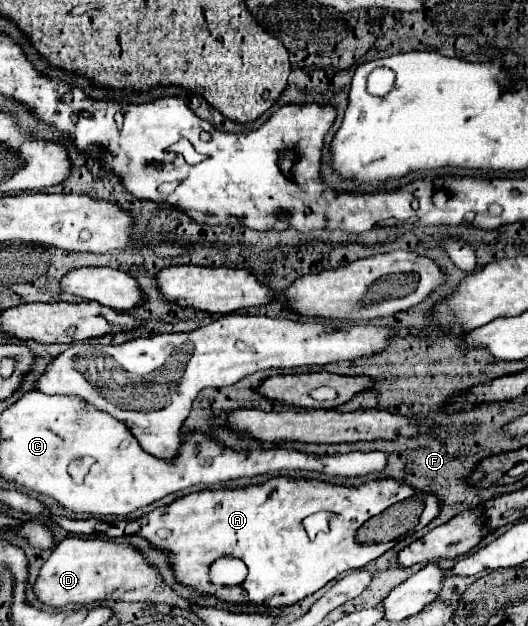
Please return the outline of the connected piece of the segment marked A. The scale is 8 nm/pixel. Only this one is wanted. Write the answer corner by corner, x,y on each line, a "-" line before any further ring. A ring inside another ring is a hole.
272,478
258,486
248,488
236,488
236,490
202,490
196,494
188,494
184,498
174,500
172,504
164,508
156,508
150,514
142,516
142,536
152,542
152,546
160,552
168,552
170,568
174,572
174,578
190,588
192,592
200,590
212,590
206,578
206,570
210,562
222,554
234,554
244,558
248,566
248,578
244,586
248,588
248,596
252,598
252,604
262,604
268,608
284,608
300,602
302,598
314,594
322,586
326,586
336,576
352,570
362,568
370,560
382,556
386,550
394,546
394,542
388,544
356,544
356,530
372,516
380,514
388,506
406,500
414,496
414,488
406,484
398,484
394,480
372,480
362,484
360,488
346,488
346,486
334,486
324,484
316,480
290,480
290,478
-
316,512
334,512
336,518
330,522
330,550
318,550
312,540
308,540
306,532
302,530
302,520

